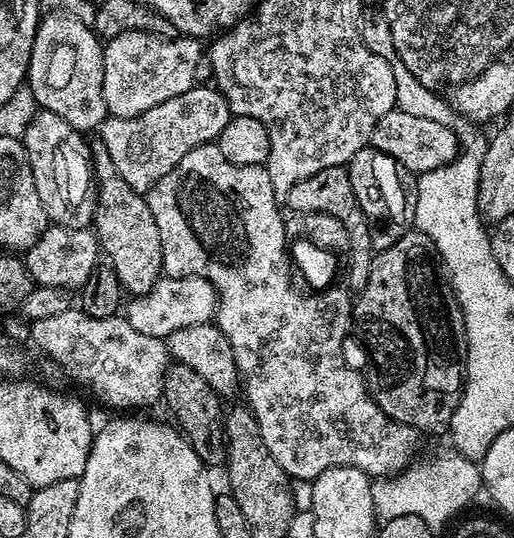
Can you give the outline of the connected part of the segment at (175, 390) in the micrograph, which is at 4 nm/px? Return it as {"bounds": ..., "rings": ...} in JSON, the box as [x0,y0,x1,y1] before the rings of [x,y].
{"bounds":[161,362,224,463],"rings":[[[174,362],[166,368],[161,401],[166,402],[171,416],[175,418],[173,421],[177,429],[189,440],[203,462],[221,463],[224,458],[224,408],[218,404],[220,396],[211,388],[208,380],[204,380],[204,376],[199,376],[197,372],[192,372],[192,368]]]}

